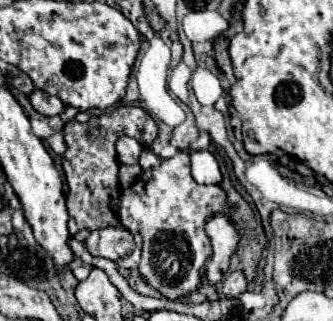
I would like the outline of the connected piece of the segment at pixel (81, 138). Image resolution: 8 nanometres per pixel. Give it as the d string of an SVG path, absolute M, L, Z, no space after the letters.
M118 107L100 117L90 117L90 121L86 123L68 121L64 125L64 141L66 141L64 171L68 179L66 201L68 201L70 235L76 235L82 229L120 225L118 219L120 183L118 183L118 161L114 143L122 135L134 137L143 146L150 147L158 137L158 125L142 107Z

